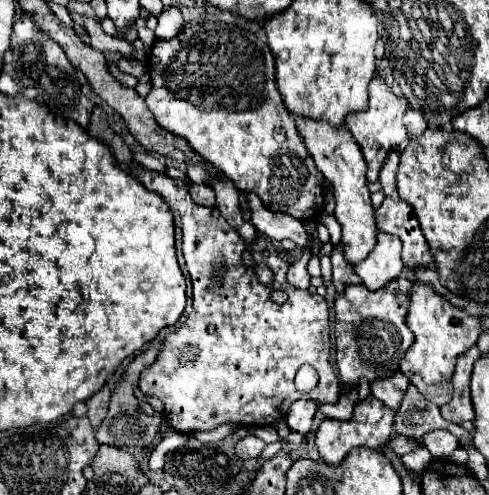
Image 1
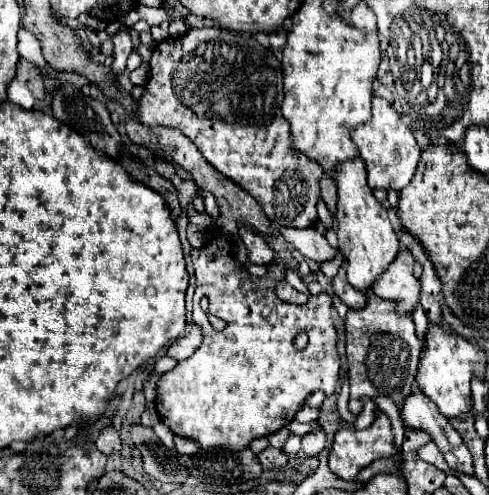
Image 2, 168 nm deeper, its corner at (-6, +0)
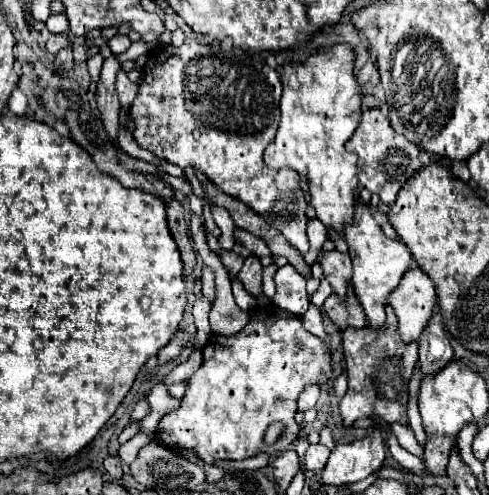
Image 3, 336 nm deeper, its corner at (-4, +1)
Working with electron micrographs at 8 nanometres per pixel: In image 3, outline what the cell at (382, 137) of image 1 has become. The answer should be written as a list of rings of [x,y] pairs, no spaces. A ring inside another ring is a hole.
[[[378,108],[366,110],[362,114],[362,122],[354,136],[346,142],[346,150],[358,154],[360,186],[368,188],[372,194],[378,194],[384,204],[392,204],[404,182],[422,166],[418,160],[418,146],[410,144],[402,134],[398,134]]]

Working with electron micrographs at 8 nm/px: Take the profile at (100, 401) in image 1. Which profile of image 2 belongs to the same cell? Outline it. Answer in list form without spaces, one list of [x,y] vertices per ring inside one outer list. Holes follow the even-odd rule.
[[[108,427],[106,431],[100,433],[100,437],[98,437],[98,441],[96,441],[96,447],[98,447],[104,455],[116,455],[116,453],[120,453],[120,449],[122,449],[120,435],[118,435],[112,427]]]

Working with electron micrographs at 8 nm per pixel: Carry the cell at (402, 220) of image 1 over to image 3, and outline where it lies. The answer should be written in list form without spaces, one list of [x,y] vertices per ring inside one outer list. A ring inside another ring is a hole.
[[[434,312],[434,318],[430,318],[430,322],[426,324],[426,330],[422,330],[422,338],[418,340],[418,344],[420,344],[422,374],[436,372],[450,362],[452,346],[450,346],[446,332],[444,332],[440,312]]]

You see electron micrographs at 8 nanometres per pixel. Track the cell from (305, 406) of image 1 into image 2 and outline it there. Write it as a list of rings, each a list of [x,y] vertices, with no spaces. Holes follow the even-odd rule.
[[[324,431],[308,433],[308,435],[304,435],[304,439],[302,439],[302,451],[304,451],[308,457],[316,457],[324,447],[326,447],[326,435],[324,435]]]

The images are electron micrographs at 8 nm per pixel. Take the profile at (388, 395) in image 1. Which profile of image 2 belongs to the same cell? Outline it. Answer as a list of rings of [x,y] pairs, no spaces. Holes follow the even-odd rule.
[[[416,389],[416,393],[412,393],[402,407],[402,421],[406,423],[406,427],[414,427],[414,429],[422,429],[426,431],[432,441],[436,443],[436,447],[440,449],[440,453],[444,455],[448,467],[456,473],[464,473],[464,475],[472,475],[472,455],[468,451],[468,447],[464,445],[462,437],[452,429],[450,421],[444,419],[444,415],[440,415],[438,407]]]

